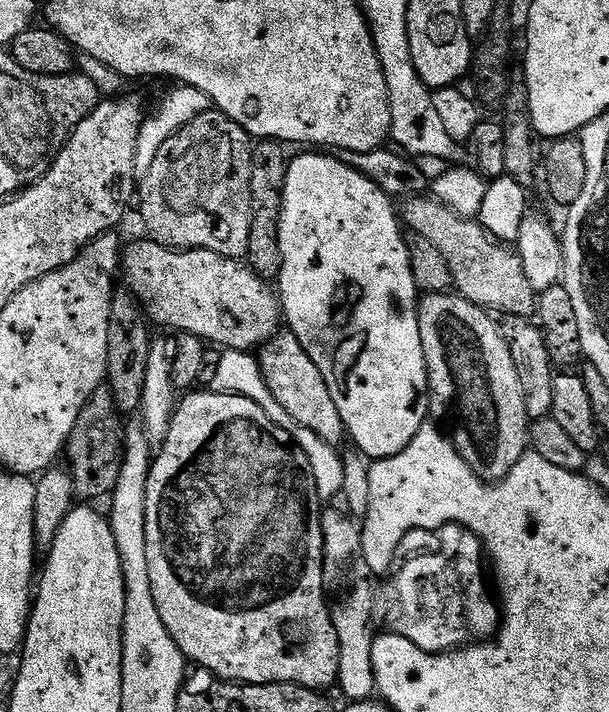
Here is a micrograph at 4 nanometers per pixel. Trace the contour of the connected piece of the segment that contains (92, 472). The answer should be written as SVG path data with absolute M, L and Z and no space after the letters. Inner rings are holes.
M106 386L94 390L78 414L78 422L66 445L66 467L72 474L77 497L84 502L96 502L99 496L111 497L116 489L118 474L124 461L124 433L120 428L121 413L114 402L114 394ZM84 499L84 500L83 500Z

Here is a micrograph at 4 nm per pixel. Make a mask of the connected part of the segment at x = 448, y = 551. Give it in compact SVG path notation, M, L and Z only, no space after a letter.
M445 524L439 529L438 536L440 549L437 552L416 556L401 566L392 584L392 613L388 616L387 631L414 642L414 646L427 652L450 652L495 636L502 619L502 608L497 597L496 600L492 597L484 577L486 549L480 538L461 524Z

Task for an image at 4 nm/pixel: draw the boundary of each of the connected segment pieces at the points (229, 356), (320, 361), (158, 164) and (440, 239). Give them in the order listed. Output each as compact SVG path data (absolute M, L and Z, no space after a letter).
M222 351L218 374L215 375L210 388L214 392L225 392L231 396L250 398L250 402L262 406L262 410L272 421L278 426L282 426L282 430L286 430L296 439L296 445L310 458L314 470L314 482L318 486L321 501L330 501L338 490L344 488L343 455L333 445L322 442L322 438L318 438L318 434L314 434L314 430L306 430L306 426L294 422L294 418L290 418L290 414L286 414L286 410L282 410L282 406L278 404L278 398L270 392L270 386L266 384L266 378L260 369L259 359L252 352Z
M309 150L304 155L294 158L288 166L286 174L286 186L284 187L284 197L282 198L282 210L280 211L280 249L282 250L282 266L280 267L280 275L278 277L278 297L280 306L283 309L283 319L286 321L287 327L298 338L298 342L302 342L302 346L306 350L306 354L310 354L310 358L314 358L314 366L318 366L318 370L322 370L322 378L326 378L326 386L330 389L330 398L334 398L334 406L338 406L338 414L342 414L342 422L344 423L344 431L349 441L353 440L355 447L363 452L365 456L373 461L384 460L387 456L398 454L402 450L406 450L406 446L410 446L410 442L418 434L420 427L429 419L428 410L428 367L426 366L426 358L422 350L422 338L420 337L420 310L418 307L418 289L416 287L416 279L414 278L414 270L410 262L410 254L408 253L408 241L405 233L400 233L402 229L402 220L398 215L398 208L393 198L383 192L379 186L370 178L362 175L358 170L351 168L345 162L340 162L331 154L325 154L320 150Z
M209 110L195 116L186 126L182 126L182 130L162 142L162 150L158 150L150 170L138 184L140 216L148 227L147 235L167 248L201 248L226 259L243 261L248 255L252 225L250 170L253 147L253 137L248 135L245 128L219 110Z
M425 194L416 199L409 199L403 206L405 206L402 208L403 223L411 231L417 232L422 238L429 240L433 246L438 246L442 258L446 258L446 262L450 266L454 288L459 295L465 296L479 308L491 310L493 313L500 312L499 314L504 316L532 318L537 315L538 293L530 286L530 278L526 278L526 270L522 270L519 255L507 243L496 240L475 219L458 215L455 210L448 208L442 201L431 195Z

